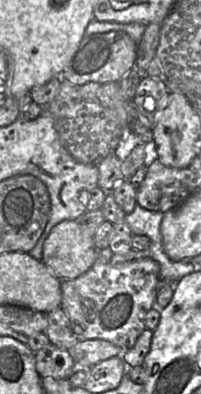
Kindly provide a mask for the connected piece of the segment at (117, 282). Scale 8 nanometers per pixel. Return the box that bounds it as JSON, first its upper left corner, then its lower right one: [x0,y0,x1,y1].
[61,254,160,351]

